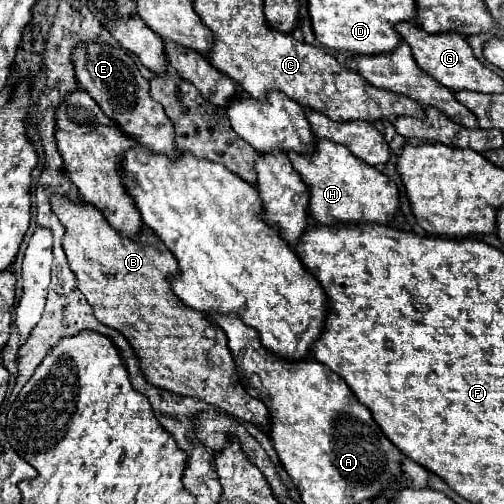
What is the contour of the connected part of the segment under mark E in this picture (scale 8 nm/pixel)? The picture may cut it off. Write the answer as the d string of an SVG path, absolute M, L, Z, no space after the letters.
M87 43L73 51L73 65L79 85L129 137L133 137L137 143L151 149L153 153L163 153L171 159L177 155L171 119L165 115L163 107L151 99L149 81L141 77L135 61L127 55L125 49L115 49L105 43Z

